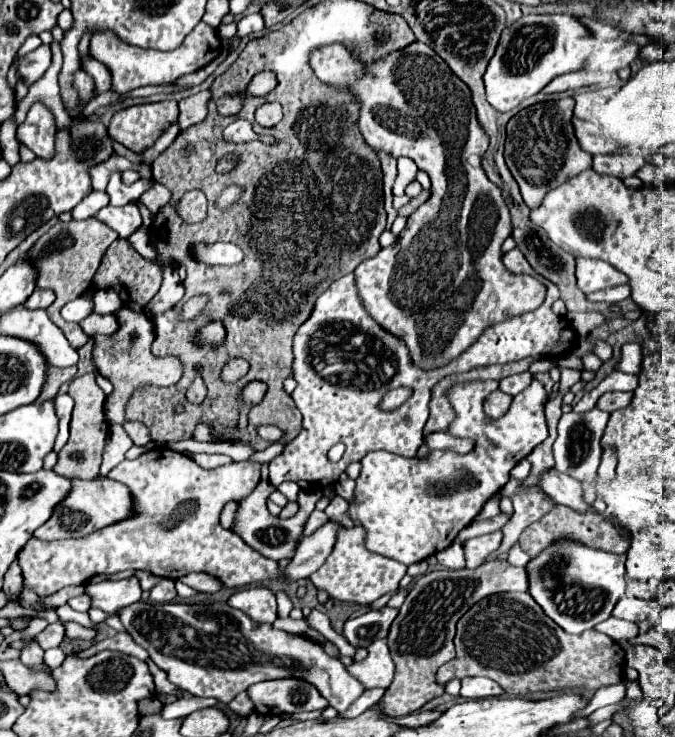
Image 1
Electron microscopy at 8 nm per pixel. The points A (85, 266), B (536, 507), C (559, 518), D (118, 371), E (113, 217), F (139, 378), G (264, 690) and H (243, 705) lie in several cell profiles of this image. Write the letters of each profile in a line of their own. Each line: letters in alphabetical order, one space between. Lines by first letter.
A
B
C
D F
E
G
H

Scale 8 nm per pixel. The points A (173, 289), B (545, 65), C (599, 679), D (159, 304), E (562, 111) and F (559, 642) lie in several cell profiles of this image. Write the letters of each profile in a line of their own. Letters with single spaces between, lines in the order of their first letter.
A D
B
C F
E

